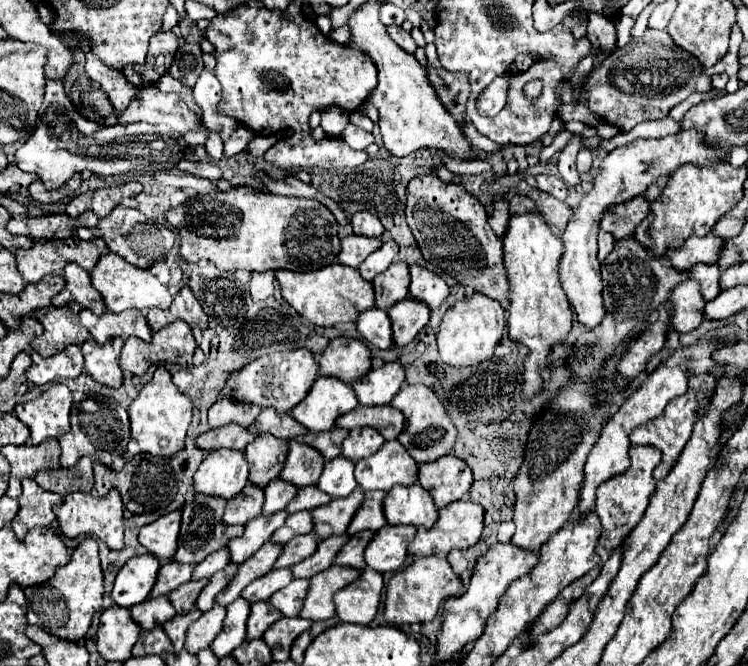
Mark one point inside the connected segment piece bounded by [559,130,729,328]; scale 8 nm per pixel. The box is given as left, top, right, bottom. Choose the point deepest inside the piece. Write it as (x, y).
(628, 171)

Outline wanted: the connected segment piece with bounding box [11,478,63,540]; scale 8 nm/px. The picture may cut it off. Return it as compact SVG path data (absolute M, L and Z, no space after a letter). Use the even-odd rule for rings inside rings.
M25 478L23 482L23 494L19 496L19 514L15 516L15 520L11 522L13 532L17 534L17 538L25 538L25 534L31 528L37 526L49 526L55 520L55 512L53 506L61 504L63 496L43 490L33 478Z

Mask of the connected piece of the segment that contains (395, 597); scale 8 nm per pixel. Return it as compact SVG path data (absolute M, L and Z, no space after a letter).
M417 558L413 564L409 564L389 580L385 596L385 620L389 624L429 622L435 618L439 606L447 598L461 594L461 590L463 584L445 558Z

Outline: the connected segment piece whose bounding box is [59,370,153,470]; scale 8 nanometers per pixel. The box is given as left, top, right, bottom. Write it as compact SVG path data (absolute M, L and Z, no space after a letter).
M153 370L145 372L143 376L125 376L123 384L119 388L111 388L105 384L95 382L87 372L83 372L79 378L71 380L67 386L73 394L73 408L71 408L71 432L63 434L59 438L61 444L61 466L69 468L73 466L81 456L91 456L93 460L103 462L111 470L121 470L125 464L123 452L129 442L129 404L139 394L141 386L145 386L151 378Z

